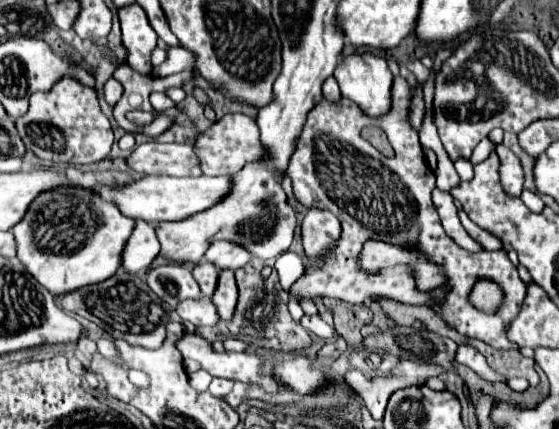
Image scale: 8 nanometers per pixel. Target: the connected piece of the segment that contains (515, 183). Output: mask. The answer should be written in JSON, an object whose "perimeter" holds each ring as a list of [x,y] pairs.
{"perimeter":[[[503,144],[496,147],[500,159],[500,180],[508,197],[520,197],[523,191],[524,172],[518,157]]]}

